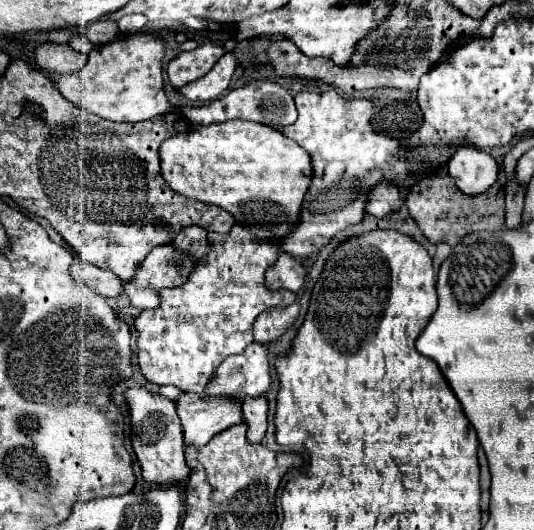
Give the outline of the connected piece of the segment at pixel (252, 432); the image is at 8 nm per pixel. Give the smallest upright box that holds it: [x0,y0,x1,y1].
[243,396,267,444]

